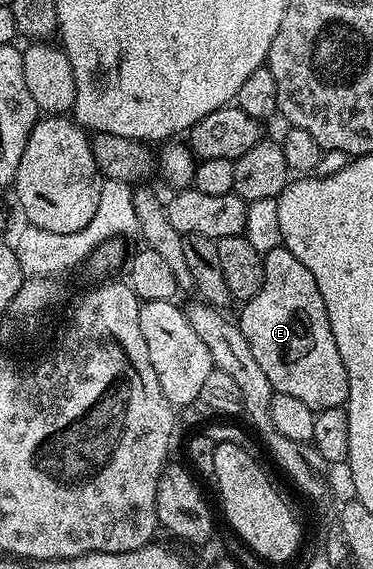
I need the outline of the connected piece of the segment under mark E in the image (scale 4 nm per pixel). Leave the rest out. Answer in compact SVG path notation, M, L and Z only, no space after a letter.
M279 245L265 252L264 281L253 297L245 300L240 318L240 326L248 345L252 349L252 357L256 357L260 369L264 369L264 377L268 377L270 386L275 392L288 397L296 397L304 401L314 412L326 407L342 407L348 393L348 377L340 357L340 349L336 349L336 341L332 337L332 329L328 321L328 313L324 309L324 297L320 297L320 289L316 285L316 277L308 273L308 269L285 245Z

